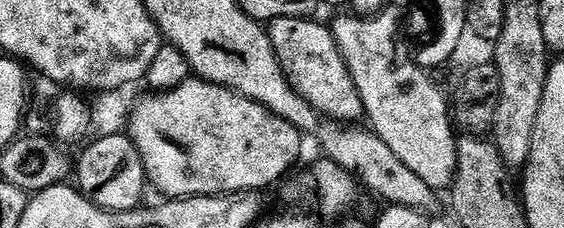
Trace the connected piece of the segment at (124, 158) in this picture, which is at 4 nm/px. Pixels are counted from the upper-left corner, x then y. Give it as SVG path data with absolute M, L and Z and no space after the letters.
M130 135L103 137L94 139L92 143L84 150L79 164L77 160L78 191L107 212L130 212L131 209L140 207L143 187L146 189L149 181L143 171L141 154Z

